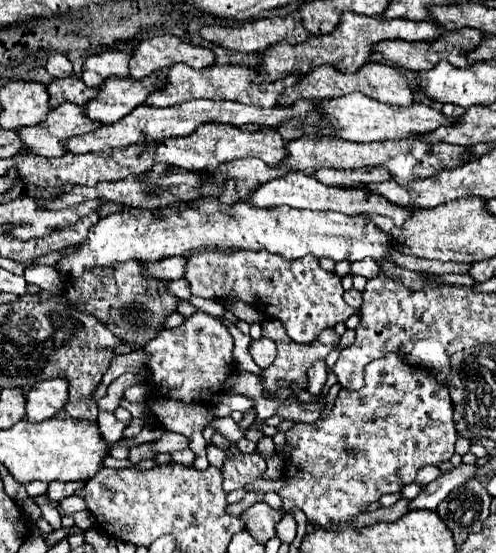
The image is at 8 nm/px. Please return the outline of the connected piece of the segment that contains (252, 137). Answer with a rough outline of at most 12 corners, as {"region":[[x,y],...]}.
{"region":[[206,123],[160,141],[158,163],[200,171],[242,157],[280,165],[284,139]]}

